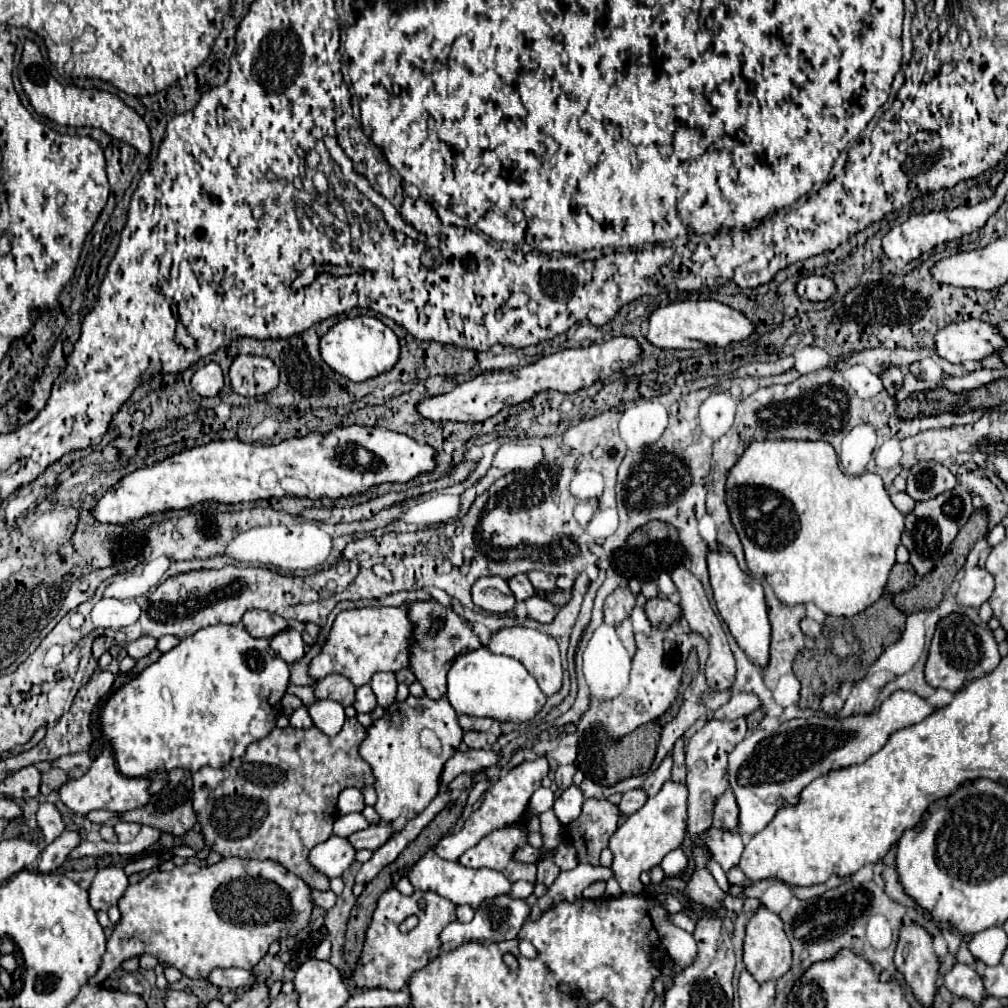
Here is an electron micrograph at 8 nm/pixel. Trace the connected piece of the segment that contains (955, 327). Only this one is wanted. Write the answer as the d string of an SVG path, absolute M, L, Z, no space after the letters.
M981 320L953 322L941 328L935 336L937 356L951 364L965 360L981 360L993 354L1005 344L1005 338L997 334L997 326Z

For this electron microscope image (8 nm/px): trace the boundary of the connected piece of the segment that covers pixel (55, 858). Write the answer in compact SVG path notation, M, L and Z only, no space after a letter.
M65 830L59 838L55 838L49 846L43 848L39 856L39 872L51 872L61 866L61 862L67 858L67 854L81 844L81 836L77 830Z

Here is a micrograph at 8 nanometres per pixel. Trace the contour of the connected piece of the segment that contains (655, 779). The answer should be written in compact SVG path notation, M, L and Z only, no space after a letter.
M667 754L663 758L663 762L659 764L659 768L655 772L647 774L647 780L643 784L643 790L647 792L647 796L655 796L661 790L661 786L671 778L671 768L673 768L673 758L671 758L671 754Z

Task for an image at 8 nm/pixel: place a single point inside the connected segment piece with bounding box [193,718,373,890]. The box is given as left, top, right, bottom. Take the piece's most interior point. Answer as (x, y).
(277, 801)

